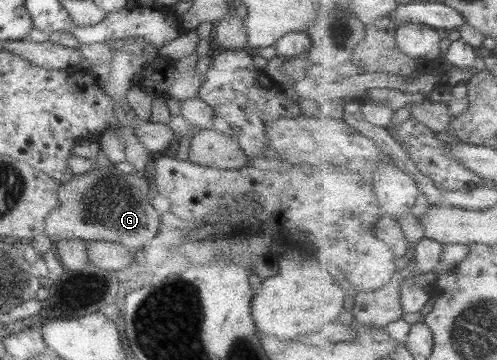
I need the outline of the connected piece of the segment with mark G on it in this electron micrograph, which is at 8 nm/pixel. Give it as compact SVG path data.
M94 161L94 168L84 174L74 174L72 179L60 184L58 190L58 201L60 206L56 206L50 215L46 216L44 224L44 234L54 243L58 239L86 239L86 241L112 241L121 243L128 249L135 251L144 248L146 241L150 241L158 235L160 227L160 213L154 208L151 200L155 194L153 183L147 178L142 178L136 173L123 173L116 169L115 165L101 165Z

